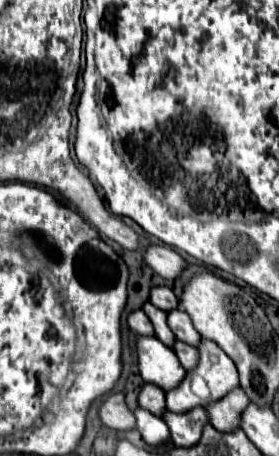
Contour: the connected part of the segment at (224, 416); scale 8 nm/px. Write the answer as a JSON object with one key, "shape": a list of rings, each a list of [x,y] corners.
{"shape":[[[236,387],[226,397],[218,399],[218,401],[210,401],[204,407],[204,411],[210,417],[210,423],[214,429],[230,431],[230,429],[238,427],[238,411],[242,411],[242,407],[246,407],[246,403],[250,403],[248,395],[242,391],[242,387]]]}

